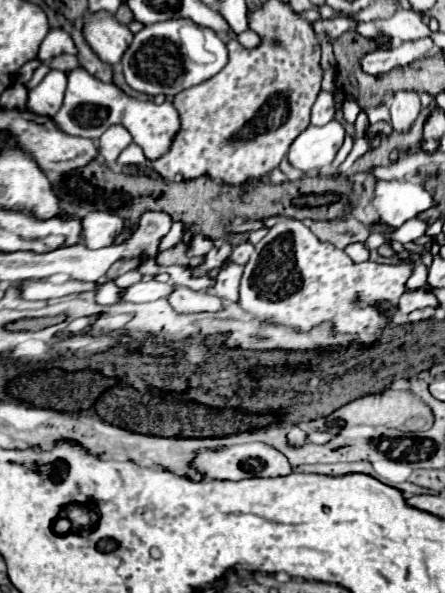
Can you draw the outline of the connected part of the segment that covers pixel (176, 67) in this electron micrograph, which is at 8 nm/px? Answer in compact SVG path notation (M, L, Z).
M168 19L168 21L160 21L160 23L152 23L146 25L140 33L134 35L132 45L126 49L124 57L122 57L122 71L126 77L126 83L146 95L166 95L166 97L174 97L180 91L200 85L206 79L214 77L224 65L228 63L228 49L226 43L208 27L198 27L194 21L190 19Z

